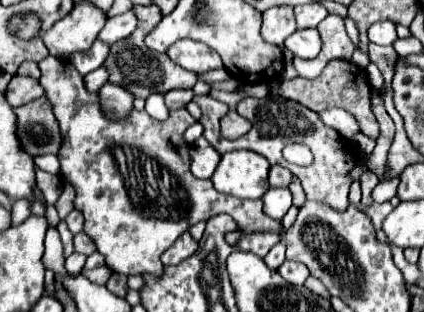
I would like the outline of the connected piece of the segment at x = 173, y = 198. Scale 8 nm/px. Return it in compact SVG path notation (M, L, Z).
M48 56L40 62L40 70L40 84L52 102L62 134L60 176L76 190L74 208L86 216L84 232L94 240L113 272L129 276L130 289L143 288L141 275L162 276L162 252L200 220L230 214L240 230L229 232L229 244L236 244L240 234L248 232L280 232L280 222L262 212L260 200L226 196L214 190L210 180L198 180L190 174L190 146L184 142L184 130L194 124L194 118L186 108L170 112L164 122L154 120L144 110L130 110L126 118L112 120L102 112L98 94L86 90L84 76L68 60Z

